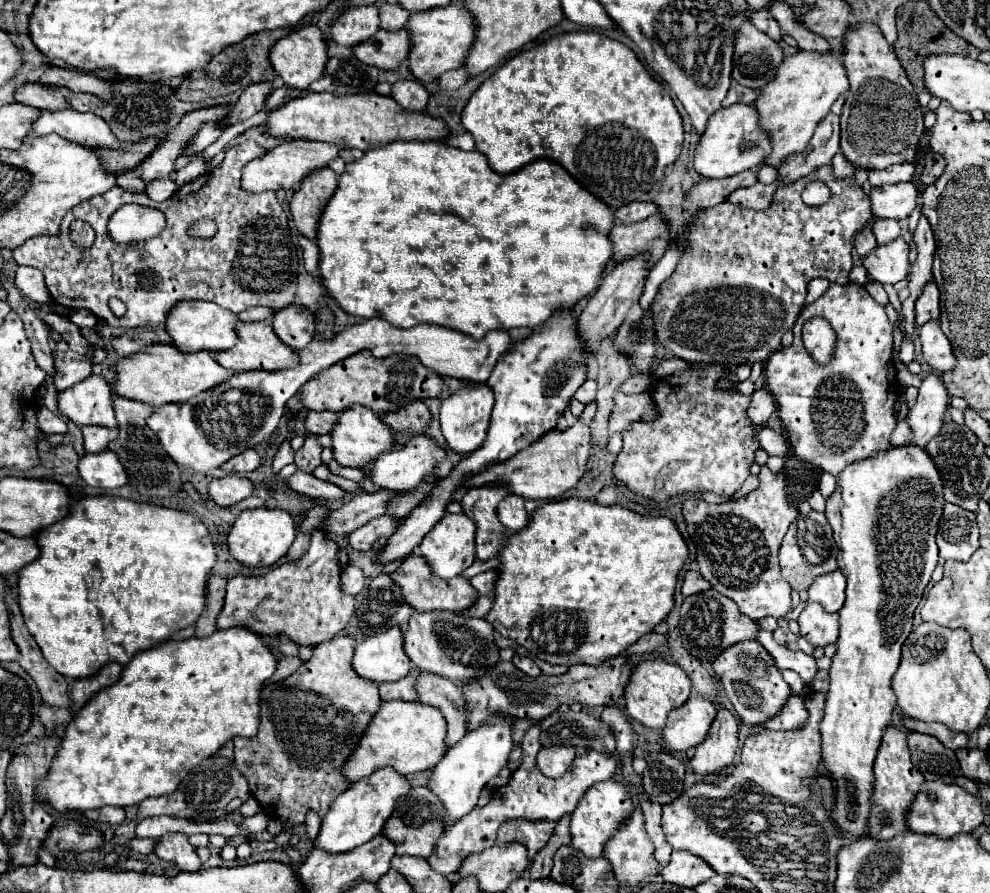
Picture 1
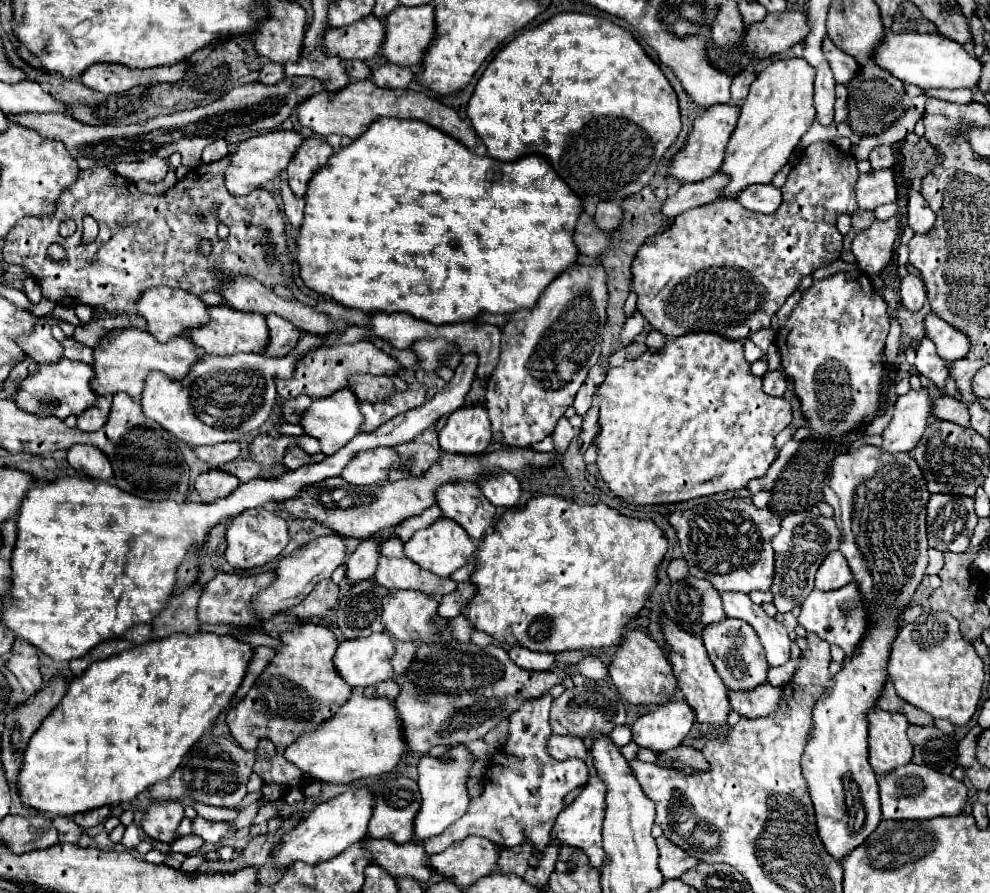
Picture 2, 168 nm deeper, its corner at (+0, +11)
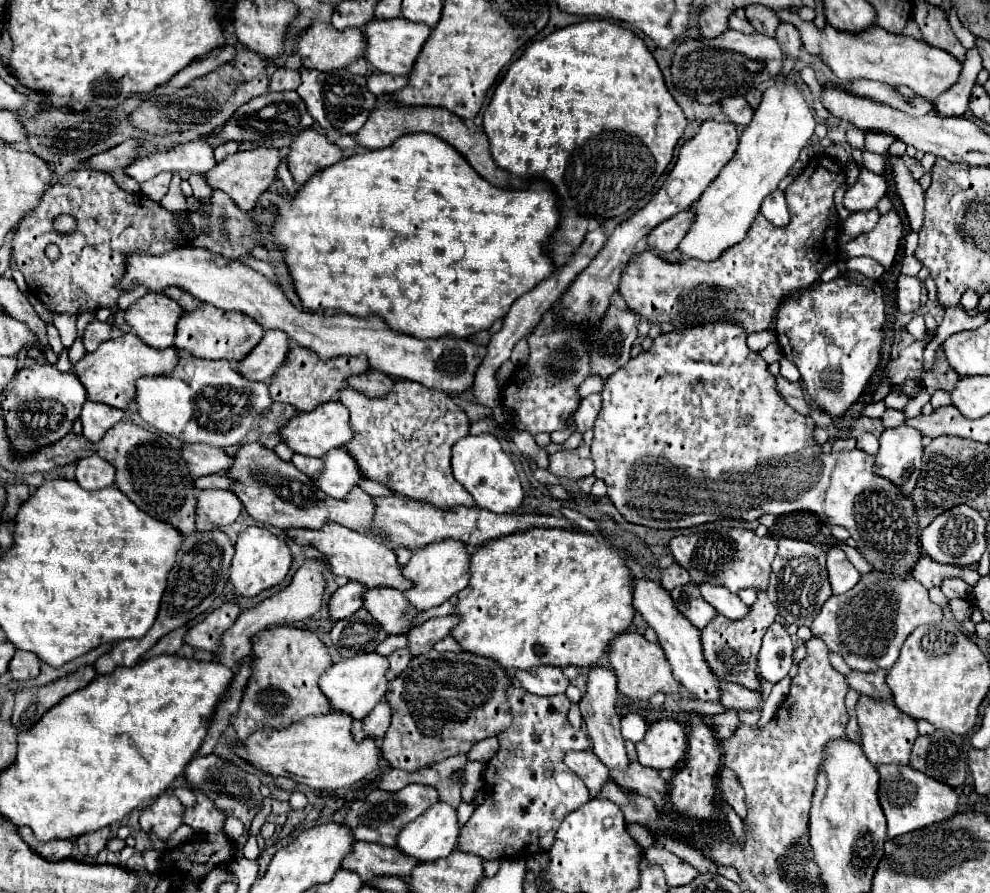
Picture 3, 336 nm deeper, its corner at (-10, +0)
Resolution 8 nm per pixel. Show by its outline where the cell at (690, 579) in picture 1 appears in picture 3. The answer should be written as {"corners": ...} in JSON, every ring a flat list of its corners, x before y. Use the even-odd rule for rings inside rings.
{"corners":[[670,565,664,573,662,573,662,585,666,591,672,591,674,587,680,587,680,585,688,585,690,583,690,575,684,567,680,565]]}

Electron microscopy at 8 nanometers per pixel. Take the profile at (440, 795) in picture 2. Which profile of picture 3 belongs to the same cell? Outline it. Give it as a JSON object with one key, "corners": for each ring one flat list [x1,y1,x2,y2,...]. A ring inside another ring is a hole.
{"corners":[[436,801,418,819,408,823,400,831,400,835,398,835,398,849,404,855,410,855,410,857,418,859,420,863,436,861,436,859,446,857,446,855,452,853,452,849,456,847,456,841,458,841,458,833,460,833,460,825,458,825,456,809,452,805,448,805,448,803,444,803,444,801]]}

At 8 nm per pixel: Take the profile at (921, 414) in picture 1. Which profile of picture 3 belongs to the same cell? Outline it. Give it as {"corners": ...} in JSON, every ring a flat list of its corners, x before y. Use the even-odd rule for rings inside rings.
{"corners":[[910,425,886,429,880,435,880,451,876,455,876,473,894,481,906,495,916,487,920,475,920,459,924,453,922,433]]}

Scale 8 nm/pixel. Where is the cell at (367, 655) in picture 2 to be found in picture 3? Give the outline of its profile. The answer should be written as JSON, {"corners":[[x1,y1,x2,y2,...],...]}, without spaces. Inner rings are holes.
{"corners":[[372,651,370,655,356,655,350,659,342,659,334,665,330,665,324,675,320,677,318,685,324,691,324,695,330,699,332,707,336,711,346,711,354,719,366,717,378,701,384,699,388,691,388,657]]}

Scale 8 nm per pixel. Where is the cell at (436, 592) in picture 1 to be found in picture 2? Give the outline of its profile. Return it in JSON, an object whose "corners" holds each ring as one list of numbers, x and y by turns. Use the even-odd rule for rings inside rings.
{"corners":[[396,536,380,540,380,558,374,580,384,588,418,590,424,594,432,594,436,600,450,594,458,586,452,580,432,576,432,572,412,564,412,560,404,556,404,544]]}

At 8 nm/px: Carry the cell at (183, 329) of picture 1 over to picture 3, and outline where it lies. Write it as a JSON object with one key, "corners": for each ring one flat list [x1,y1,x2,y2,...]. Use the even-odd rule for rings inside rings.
{"corners":[[148,293,126,311,124,319,150,347,166,349,174,345,176,325,182,315,184,309,178,301,164,293]]}

